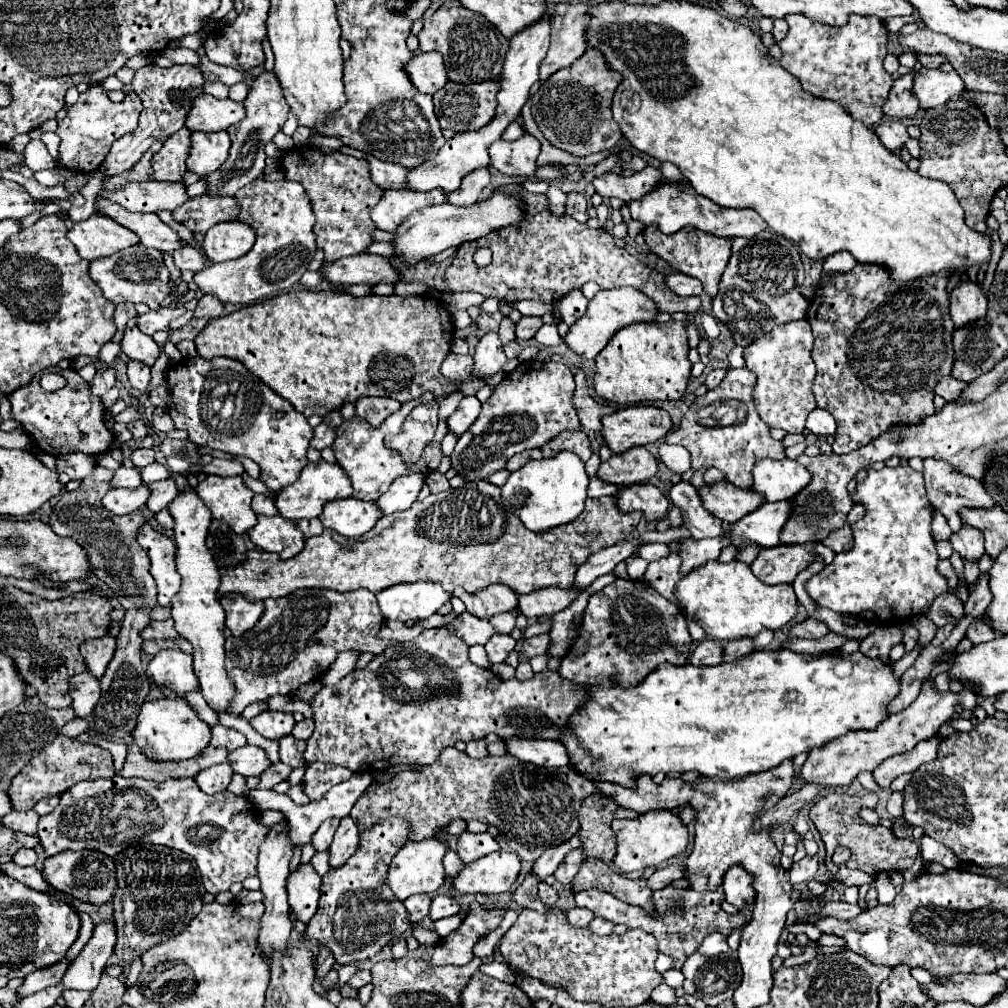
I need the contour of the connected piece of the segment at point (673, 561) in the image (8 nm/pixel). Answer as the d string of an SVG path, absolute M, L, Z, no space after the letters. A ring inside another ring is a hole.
M674 539L670 541L670 555L666 559L660 559L660 561L654 561L648 565L648 571L644 575L644 581L648 585L652 585L662 597L666 597L668 601L676 603L680 609L682 609L682 603L676 599L674 595L674 589L678 585L678 581L682 579L680 575L680 557L678 557L678 551L680 551L680 545L682 545L684 539Z

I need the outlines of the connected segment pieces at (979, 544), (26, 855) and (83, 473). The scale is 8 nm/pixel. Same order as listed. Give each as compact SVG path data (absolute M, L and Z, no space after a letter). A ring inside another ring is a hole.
M962 525L960 531L950 535L950 543L954 551L958 551L964 559L974 559L978 561L980 555L984 553L984 537L980 529L974 529L972 525Z
M20 849L20 851L12 857L12 861L18 863L18 865L36 865L38 855L36 855L34 849Z
M70 453L56 459L56 471L60 475L60 481L66 485L74 479L86 479L96 469L96 457L88 457L84 453Z

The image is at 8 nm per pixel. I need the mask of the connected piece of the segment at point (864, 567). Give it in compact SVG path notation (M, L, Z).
M896 467L896 469L882 469L882 471L868 471L868 477L864 483L856 487L856 493L852 495L856 503L862 503L866 507L866 515L852 525L854 531L854 547L846 553L838 553L830 565L826 565L818 575L810 577L806 581L808 595L820 605L828 607L840 615L860 615L868 613L868 619L880 621L884 615L884 625L896 619L896 623L912 621L914 617L924 615L932 601L948 591L948 579L938 573L938 553L932 539L932 505L926 501L924 493L924 481L922 473L910 469L910 467Z

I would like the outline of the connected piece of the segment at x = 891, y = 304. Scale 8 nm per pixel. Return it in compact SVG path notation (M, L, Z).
M856 265L854 271L842 275L842 277L836 277L834 283L830 285L820 285L816 289L816 295L814 295L814 303L810 301L810 307L808 307L808 313L806 313L806 319L812 327L812 333L814 333L814 349L812 349L812 359L816 363L816 369L818 369L818 375L816 375L816 381L814 381L814 397L816 397L816 403L820 409L826 409L834 415L836 423L838 423L838 429L836 429L836 435L834 435L834 453L842 455L842 453L850 453L858 447L864 447L868 445L874 437L878 437L880 433L884 433L890 425L906 425L906 423L914 423L914 421L920 421L924 415L932 415L936 409L934 409L934 387L938 385L938 381L946 375L952 373L952 365L954 365L954 347L952 347L952 333L954 333L954 323L950 319L950 313L948 313L948 293L946 293L946 283L948 279L946 277L922 277L922 281L914 281L910 285L894 285L890 281L886 281L886 273L882 273L882 269L878 269L878 265Z

